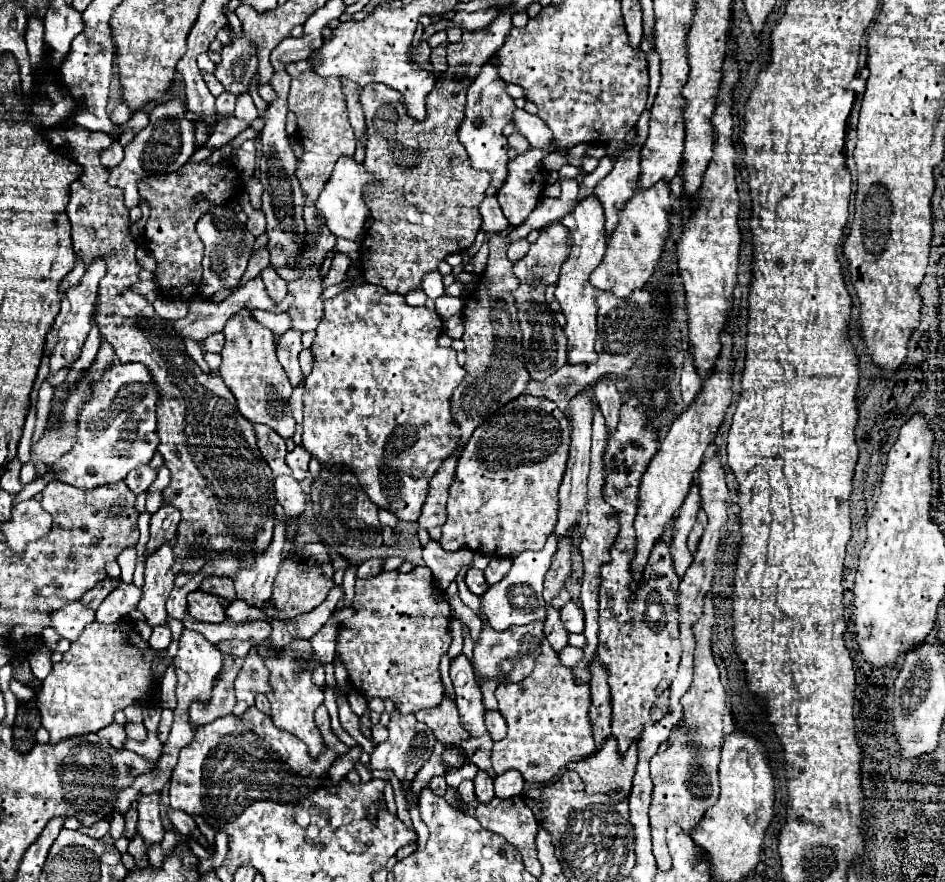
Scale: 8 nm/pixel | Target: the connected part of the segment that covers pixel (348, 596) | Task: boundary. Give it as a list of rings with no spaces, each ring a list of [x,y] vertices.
[[[350,566],[343,577],[343,587],[345,590],[344,603],[345,607],[350,607],[355,596],[355,582],[356,582],[356,566]]]

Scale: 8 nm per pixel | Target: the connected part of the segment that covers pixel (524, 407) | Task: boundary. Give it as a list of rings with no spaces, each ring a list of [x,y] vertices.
[[[520,395],[502,405],[488,421],[484,421],[470,437],[458,459],[456,481],[448,497],[448,521],[442,527],[442,547],[456,551],[468,547],[484,555],[508,555],[532,549],[540,551],[554,531],[558,515],[558,487],[566,469],[570,443],[570,421],[550,399]]]

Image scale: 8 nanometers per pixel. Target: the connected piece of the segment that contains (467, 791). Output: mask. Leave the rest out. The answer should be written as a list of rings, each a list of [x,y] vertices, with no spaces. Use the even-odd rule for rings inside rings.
[[[462,781],[460,787],[458,787],[458,795],[460,795],[460,801],[464,801],[464,803],[474,801],[476,797],[474,797],[474,785],[472,785],[472,781]]]

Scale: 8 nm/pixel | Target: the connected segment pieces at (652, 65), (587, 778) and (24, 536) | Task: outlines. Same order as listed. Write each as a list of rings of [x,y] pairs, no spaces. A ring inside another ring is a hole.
[[[655,48],[652,50],[652,53],[647,55],[648,61],[648,71],[649,71],[649,90],[648,90],[648,99],[646,103],[646,108],[651,109],[658,87],[660,85],[660,58]]]
[[[610,735],[594,757],[586,761],[570,763],[568,769],[576,771],[586,785],[586,793],[618,793],[618,797],[626,797],[630,793],[634,769],[636,769],[636,745],[632,741],[626,755],[618,753],[618,743]]]
[[[36,499],[20,501],[12,507],[12,519],[2,523],[4,543],[16,553],[22,555],[30,541],[38,541],[48,535],[52,527],[52,517],[46,513]]]

